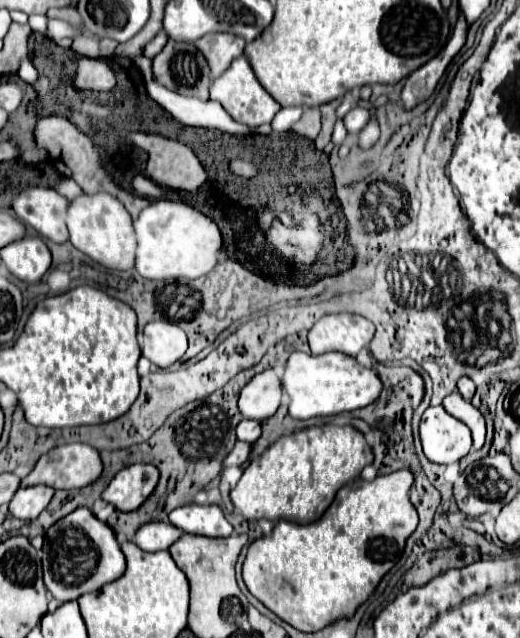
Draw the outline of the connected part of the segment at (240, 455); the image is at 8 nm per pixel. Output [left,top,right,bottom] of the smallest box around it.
[224,442,252,466]

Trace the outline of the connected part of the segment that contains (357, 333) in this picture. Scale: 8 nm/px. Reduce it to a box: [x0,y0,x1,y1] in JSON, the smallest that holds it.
[308,314,374,356]

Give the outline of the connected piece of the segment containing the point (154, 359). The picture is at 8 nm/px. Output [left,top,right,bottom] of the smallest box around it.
[142,320,188,368]

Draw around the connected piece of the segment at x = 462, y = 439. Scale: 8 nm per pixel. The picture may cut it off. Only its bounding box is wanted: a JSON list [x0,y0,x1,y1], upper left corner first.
[420,406,472,464]

